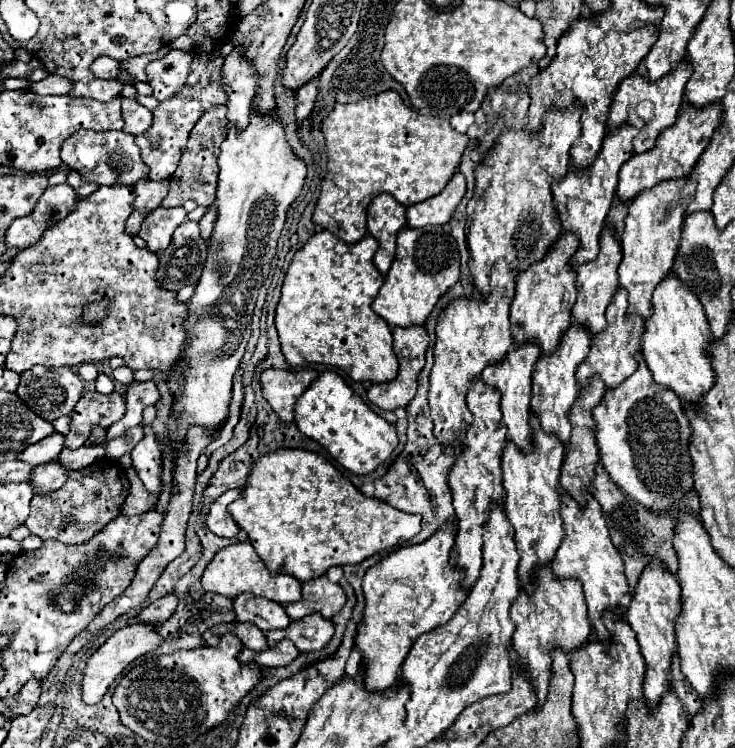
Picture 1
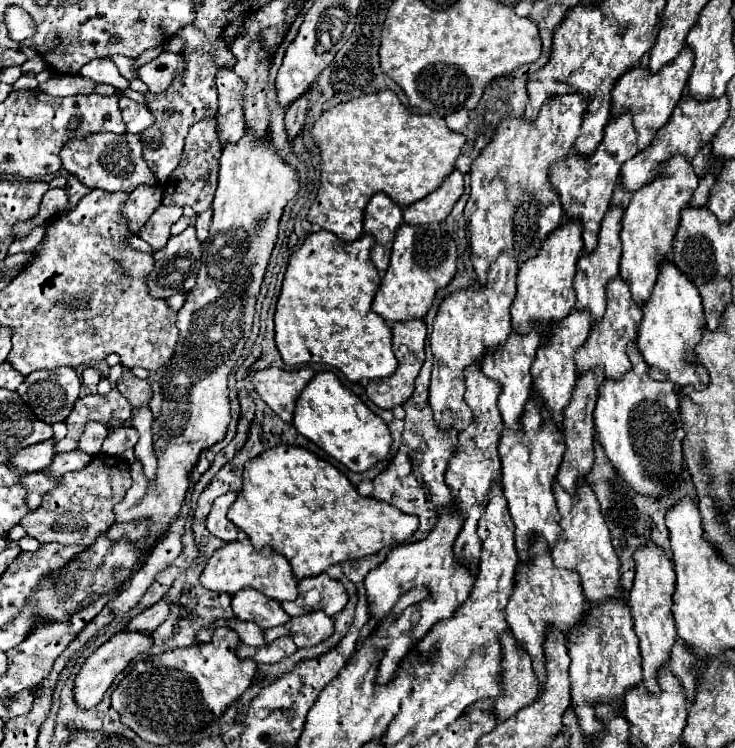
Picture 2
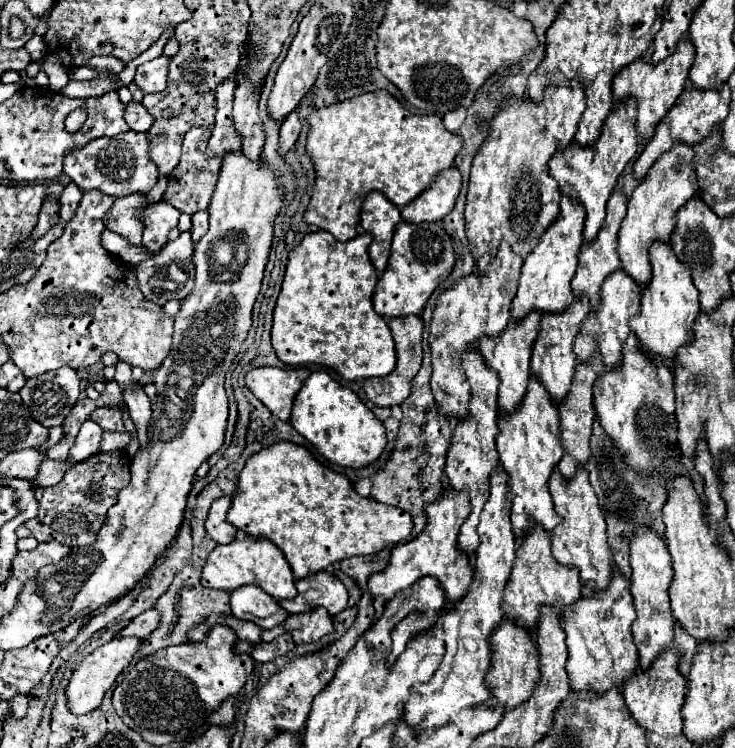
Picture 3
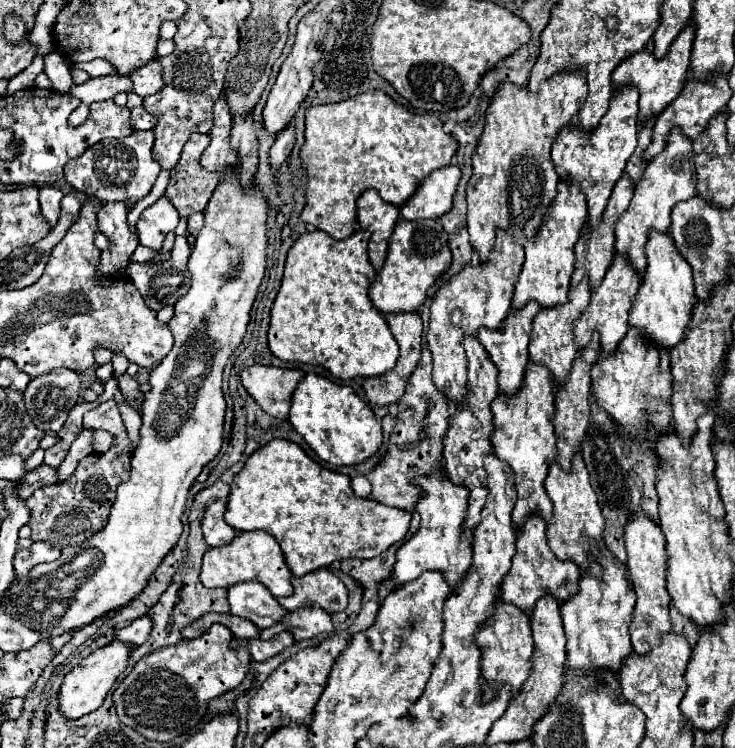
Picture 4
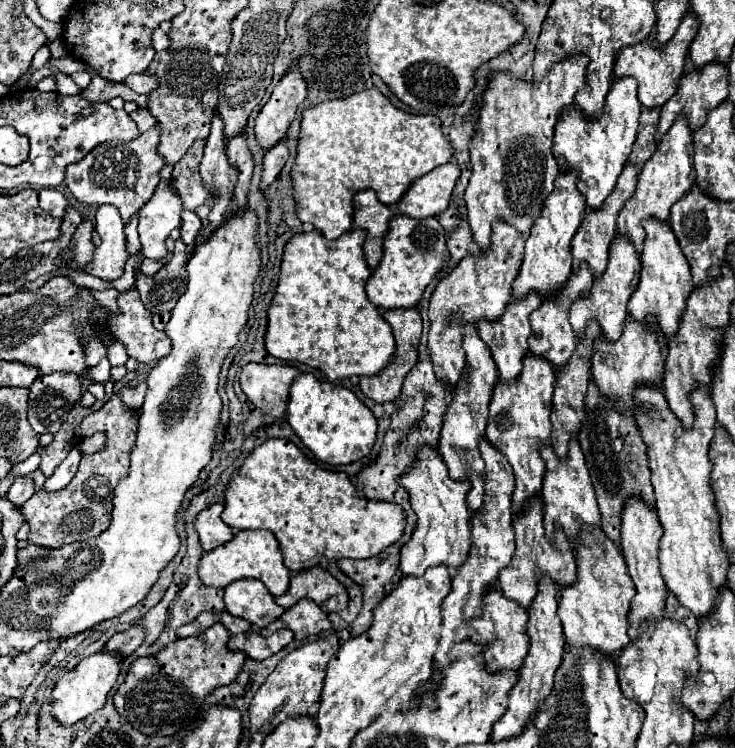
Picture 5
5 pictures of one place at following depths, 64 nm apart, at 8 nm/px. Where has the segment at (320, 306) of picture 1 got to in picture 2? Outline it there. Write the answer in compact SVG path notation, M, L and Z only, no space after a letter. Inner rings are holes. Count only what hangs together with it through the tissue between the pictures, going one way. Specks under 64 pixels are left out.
M320 230L310 234L302 244L302 248L292 254L282 284L282 294L278 298L276 318L274 318L276 346L282 354L282 360L288 366L320 362L338 368L352 382L358 382L362 378L368 380L388 378L398 368L398 362L392 352L390 328L370 308L374 294L380 286L378 270L370 260L372 248L374 248L374 240L368 234L360 236L354 242L340 242L332 232Z

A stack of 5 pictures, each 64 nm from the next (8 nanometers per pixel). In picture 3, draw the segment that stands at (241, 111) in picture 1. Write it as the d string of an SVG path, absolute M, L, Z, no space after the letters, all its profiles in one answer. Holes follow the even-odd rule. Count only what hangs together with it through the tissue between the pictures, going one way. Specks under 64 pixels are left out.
M226 78L224 84L216 90L216 122L212 128L212 138L208 144L208 154L224 156L228 150L240 150L240 134L234 128L232 120L232 102L238 82Z

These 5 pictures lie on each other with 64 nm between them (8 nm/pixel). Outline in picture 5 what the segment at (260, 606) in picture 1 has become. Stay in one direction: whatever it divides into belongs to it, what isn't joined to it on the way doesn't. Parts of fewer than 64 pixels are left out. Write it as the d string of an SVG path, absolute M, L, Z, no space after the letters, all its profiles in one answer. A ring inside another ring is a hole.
M246 578L230 584L224 592L226 610L258 628L266 628L270 620L280 618L284 614L284 608L274 602L274 596L260 580Z

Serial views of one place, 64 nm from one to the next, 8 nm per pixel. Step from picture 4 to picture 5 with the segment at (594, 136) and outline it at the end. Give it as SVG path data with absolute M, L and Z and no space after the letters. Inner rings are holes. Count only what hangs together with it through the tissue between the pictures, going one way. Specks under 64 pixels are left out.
M632 78L614 80L606 96L604 114L600 118L584 120L580 108L574 106L568 108L568 112L564 110L564 116L560 116L560 122L556 124L554 144L552 144L554 158L560 162L562 172L574 172L578 176L578 184L581 184L578 188L586 196L588 208L592 210L598 210L604 204L604 200L610 196L634 148L638 116L640 116L640 102L636 96L636 88L638 84Z

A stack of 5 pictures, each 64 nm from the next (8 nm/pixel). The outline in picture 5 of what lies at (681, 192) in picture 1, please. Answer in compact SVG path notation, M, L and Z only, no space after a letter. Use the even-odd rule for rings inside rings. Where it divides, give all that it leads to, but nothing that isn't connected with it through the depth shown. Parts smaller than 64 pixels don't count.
M680 116L680 120L676 120L672 124L672 128L664 134L664 138L658 144L652 158L644 164L644 168L638 176L638 186L636 186L634 196L626 202L626 206L618 214L618 234L626 236L632 242L632 246L636 248L638 254L640 254L644 238L646 238L642 222L648 220L648 218L656 218L660 222L666 222L668 216L670 216L672 204L682 200L692 190L692 186L696 182L692 158L694 158L692 132L690 132L684 116Z

